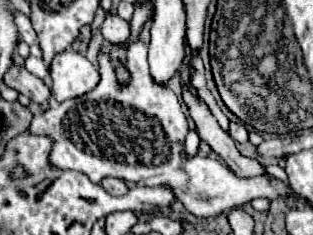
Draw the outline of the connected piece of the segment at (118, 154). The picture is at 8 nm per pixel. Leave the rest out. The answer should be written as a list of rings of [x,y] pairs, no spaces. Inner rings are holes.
[[[148,18],[136,42],[128,48],[104,42],[98,52],[102,80],[92,92],[60,104],[54,102],[34,114],[30,134],[52,140],[48,164],[60,170],[82,172],[94,184],[112,176],[124,180],[128,186],[170,186],[186,210],[196,218],[218,216],[220,212],[242,206],[258,196],[268,200],[284,194],[294,196],[284,182],[272,176],[238,178],[212,156],[202,158],[184,152],[184,138],[188,134],[186,114],[182,112],[176,94],[150,76],[146,60],[150,24],[152,20]],[[120,64],[130,72],[126,84],[120,84],[116,78],[116,68]]]

